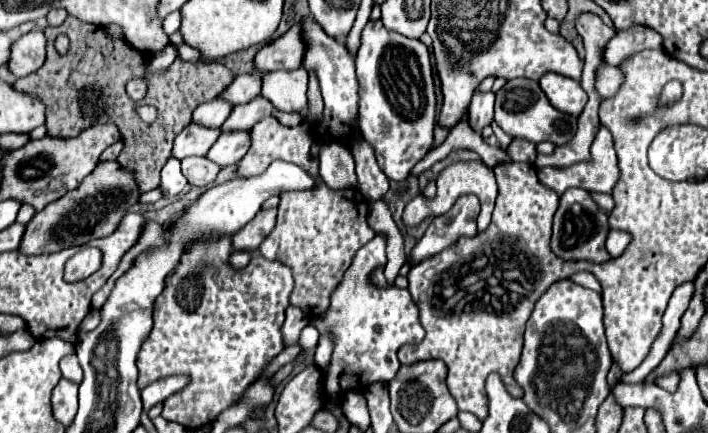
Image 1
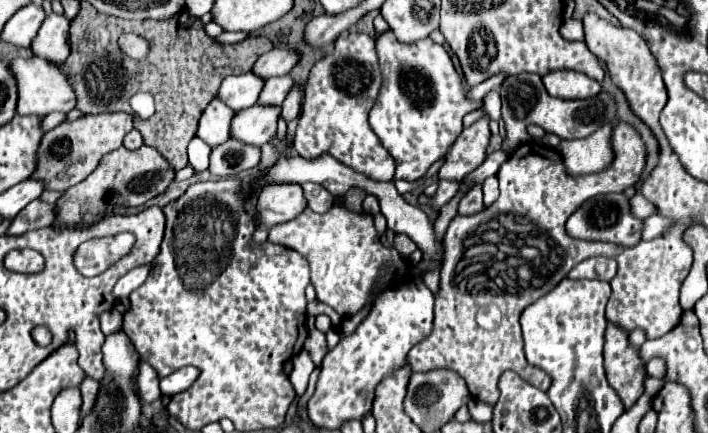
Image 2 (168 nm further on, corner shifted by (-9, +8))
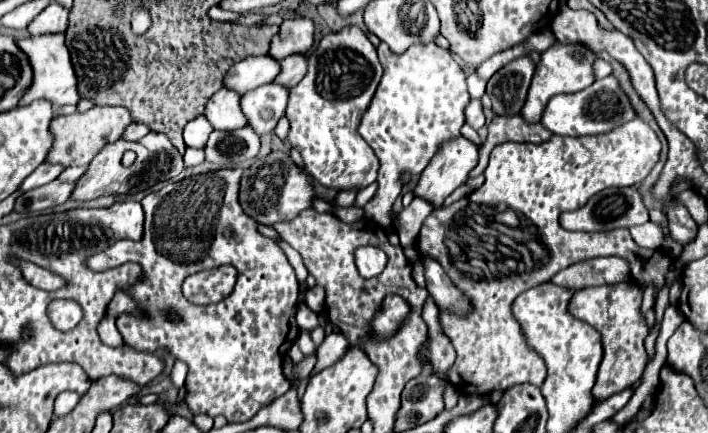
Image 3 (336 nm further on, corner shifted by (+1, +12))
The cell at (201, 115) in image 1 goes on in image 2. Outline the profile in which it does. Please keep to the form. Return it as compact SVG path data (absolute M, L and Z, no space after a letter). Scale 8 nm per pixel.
M246 72L246 74L238 74L238 76L226 76L218 98L222 98L230 108L244 110L250 108L258 102L258 96L264 88L264 80L260 76L256 76L254 72Z

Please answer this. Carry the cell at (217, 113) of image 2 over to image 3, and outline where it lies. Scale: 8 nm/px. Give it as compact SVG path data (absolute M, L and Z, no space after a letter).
M226 88L216 92L212 100L208 100L204 116L214 130L236 130L246 126L246 118L240 110L240 96L236 92L228 92Z

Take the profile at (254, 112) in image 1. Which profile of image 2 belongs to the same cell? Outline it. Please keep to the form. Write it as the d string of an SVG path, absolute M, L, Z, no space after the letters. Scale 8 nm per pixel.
M284 74L284 76L276 76L276 78L270 78L266 80L266 86L262 90L262 96L260 96L260 104L282 104L284 98L288 96L288 92L292 90L294 86L294 80L290 74Z

